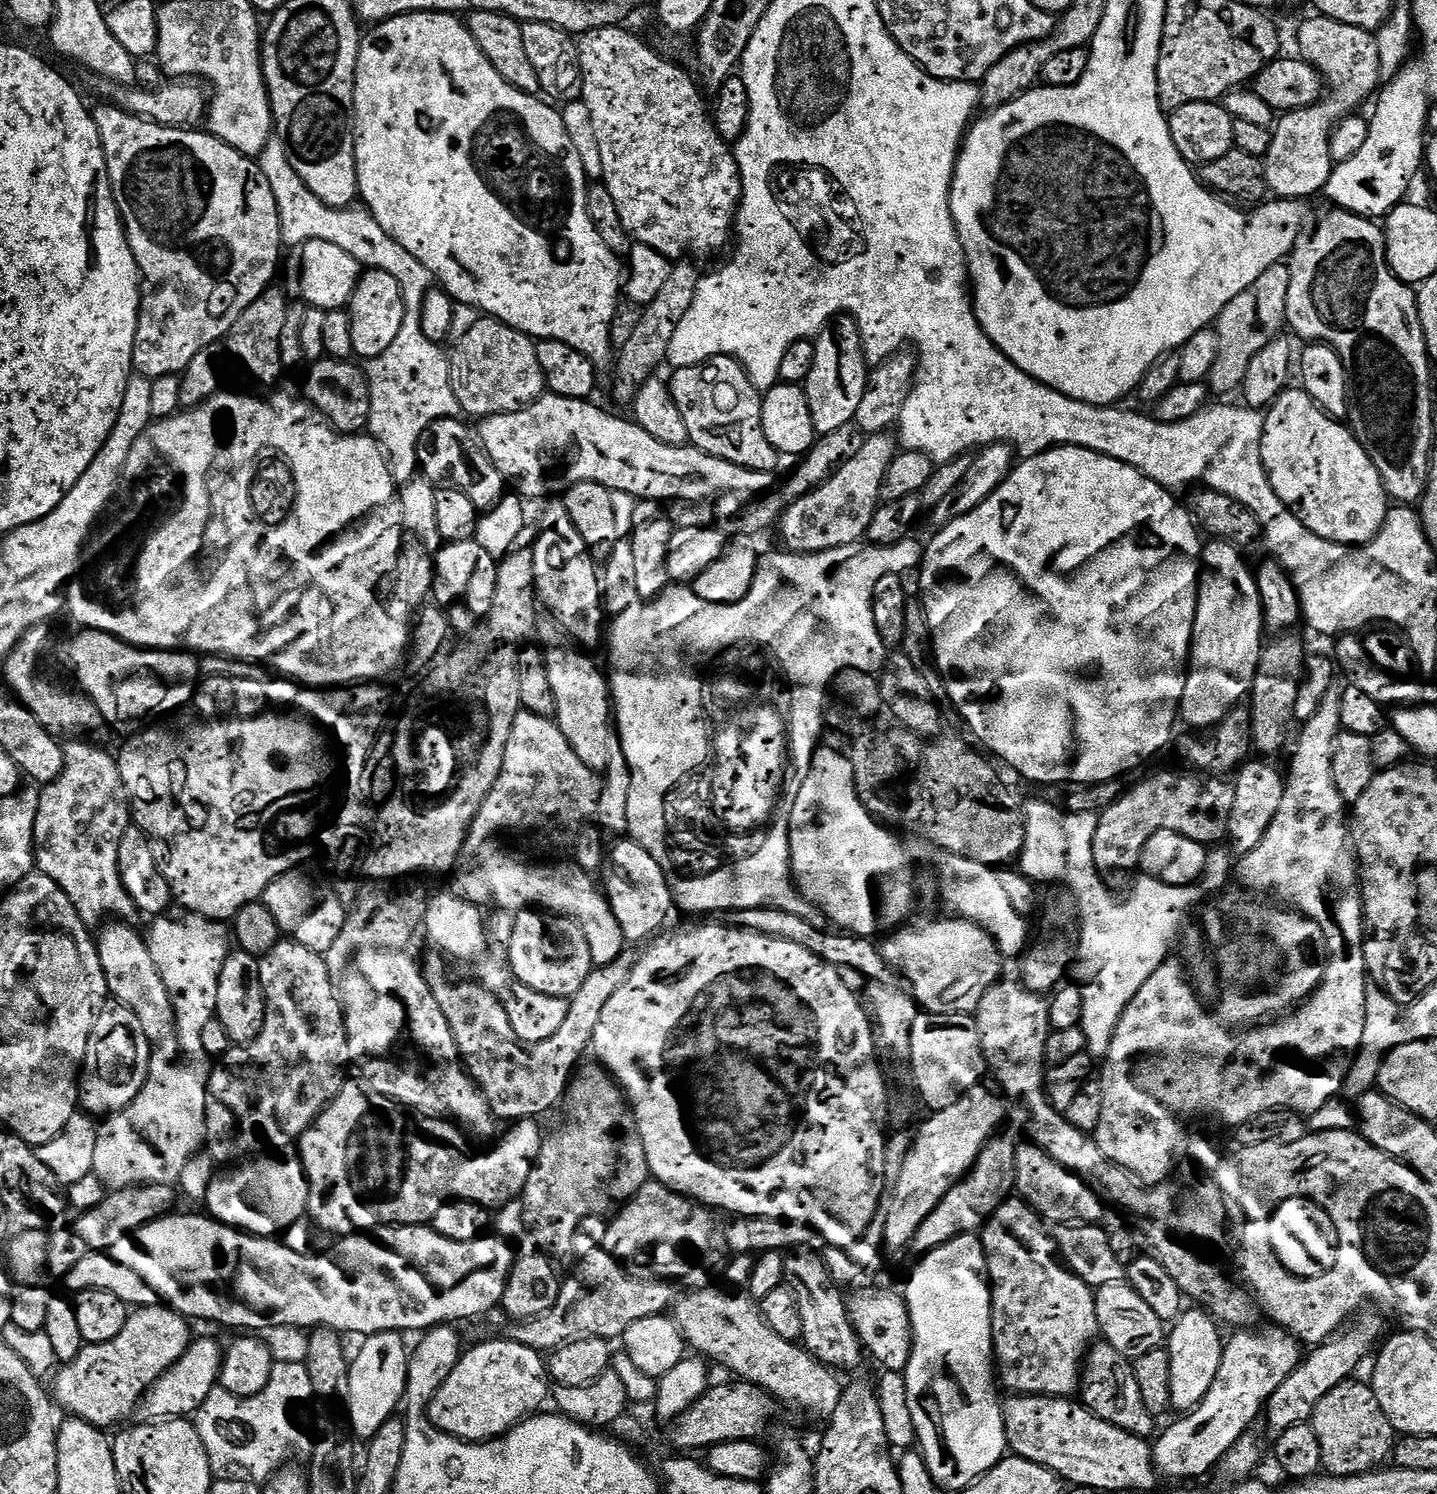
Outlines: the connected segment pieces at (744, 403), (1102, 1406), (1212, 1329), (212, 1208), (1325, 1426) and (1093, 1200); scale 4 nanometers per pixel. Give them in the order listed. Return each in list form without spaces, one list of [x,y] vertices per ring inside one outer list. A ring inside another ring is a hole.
[[[714,356],[699,362],[692,367],[684,367],[684,402],[680,402],[676,388],[669,388],[673,402],[677,406],[688,434],[689,443],[703,452],[723,460],[734,462],[752,472],[777,471],[782,461],[780,453],[772,446],[765,436],[761,422],[762,394],[750,382],[748,372],[741,366],[740,361],[733,356]]]
[[[1107,1342],[1091,1347],[1084,1362],[1080,1388],[1084,1407],[1100,1419],[1136,1436],[1148,1438],[1155,1433],[1156,1418],[1145,1407],[1133,1363]]]
[[[1204,1310],[1196,1311],[1198,1312],[1185,1311],[1171,1325],[1166,1336],[1166,1353],[1168,1352],[1168,1362],[1166,1361],[1167,1399],[1170,1401],[1171,1407],[1176,1407],[1177,1413],[1180,1414],[1187,1414],[1200,1405],[1202,1398],[1206,1398],[1210,1386],[1214,1386],[1214,1378],[1218,1378],[1218,1366],[1222,1366],[1225,1341],[1220,1340],[1219,1330],[1221,1331],[1221,1329],[1208,1312]]]
[[[252,1158],[216,1174],[208,1188],[207,1215],[261,1238],[275,1237],[297,1223],[308,1210],[308,1180],[301,1161],[268,1159],[272,1158]]]
[[[1358,1379],[1344,1380],[1334,1390],[1330,1390],[1313,1410],[1310,1423],[1318,1438],[1323,1471],[1329,1476],[1361,1476],[1364,1472],[1379,1469],[1385,1462],[1391,1461],[1396,1451],[1396,1427],[1390,1418],[1386,1418],[1371,1383],[1364,1381],[1363,1384]],[[1345,1448],[1355,1448],[1358,1452],[1371,1448],[1373,1456],[1357,1456],[1354,1452],[1346,1452]]]
[[[1033,1142],[1017,1143],[1016,1145],[1016,1182],[1015,1195],[1029,1205],[1040,1216],[1041,1220],[1052,1226],[1071,1225],[1079,1222],[1081,1225],[1095,1225],[1106,1211],[1097,1190],[1084,1183],[1084,1179],[1076,1176],[1070,1169],[1064,1168]]]

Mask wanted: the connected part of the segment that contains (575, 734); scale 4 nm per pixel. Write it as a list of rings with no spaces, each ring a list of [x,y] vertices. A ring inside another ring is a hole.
[[[560,646],[545,653],[546,670],[555,698],[554,713],[556,726],[574,750],[574,754],[586,764],[587,768],[595,771],[605,771],[608,764],[607,739],[612,732],[612,701],[607,677],[596,668],[595,664],[579,649],[568,650]]]

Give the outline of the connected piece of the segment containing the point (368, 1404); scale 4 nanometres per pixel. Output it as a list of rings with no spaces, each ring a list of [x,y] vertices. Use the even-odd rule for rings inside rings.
[[[380,1332],[363,1341],[360,1353],[351,1357],[349,1368],[350,1404],[348,1416],[351,1431],[360,1435],[364,1442],[372,1440],[384,1423],[394,1416],[408,1379],[410,1348],[404,1345],[405,1337],[399,1332]]]

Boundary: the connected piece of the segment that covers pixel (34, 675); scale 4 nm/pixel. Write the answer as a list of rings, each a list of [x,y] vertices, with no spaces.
[[[41,626],[31,628],[20,641],[12,648],[7,656],[3,657],[3,683],[10,689],[24,708],[41,723],[46,731],[55,738],[65,741],[80,740],[83,742],[98,742],[105,730],[105,720],[98,710],[98,706],[89,699],[84,692],[63,688],[60,684],[51,684],[40,673],[40,663],[44,660],[44,651],[48,648],[48,639],[51,638],[51,627]]]

